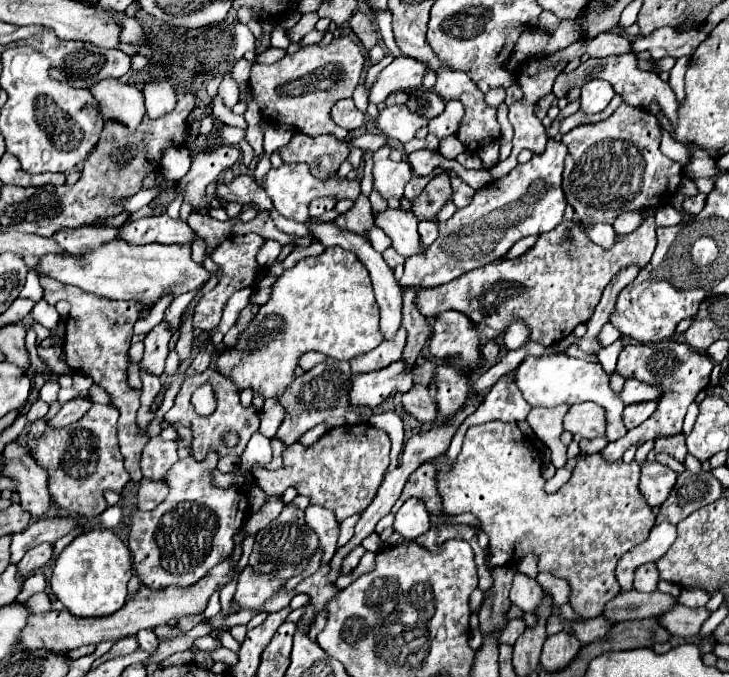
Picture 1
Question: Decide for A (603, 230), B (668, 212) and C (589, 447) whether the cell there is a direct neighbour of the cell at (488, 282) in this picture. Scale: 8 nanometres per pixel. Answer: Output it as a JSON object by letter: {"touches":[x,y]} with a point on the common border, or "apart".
{"A":{"touches":[591,240]},"B":{"touches":[654,219]},"C":"apart"}

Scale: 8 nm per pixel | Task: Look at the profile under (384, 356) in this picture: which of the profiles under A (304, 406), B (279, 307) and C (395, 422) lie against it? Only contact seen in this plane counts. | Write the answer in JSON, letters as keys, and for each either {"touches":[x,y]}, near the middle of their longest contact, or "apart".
{"A":{"touches":[350,369]},"B":{"touches":[366,352]},"C":"apart"}

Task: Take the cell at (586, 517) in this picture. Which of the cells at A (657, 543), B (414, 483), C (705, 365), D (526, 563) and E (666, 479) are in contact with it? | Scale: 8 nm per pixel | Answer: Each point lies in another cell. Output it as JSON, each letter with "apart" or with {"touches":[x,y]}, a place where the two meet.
{"A":{"touches":[624,554]},"B":{"touches":[437,490]},"C":{"touches":[607,460]},"D":{"touches":[526,555]},"E":{"touches":[640,492]}}

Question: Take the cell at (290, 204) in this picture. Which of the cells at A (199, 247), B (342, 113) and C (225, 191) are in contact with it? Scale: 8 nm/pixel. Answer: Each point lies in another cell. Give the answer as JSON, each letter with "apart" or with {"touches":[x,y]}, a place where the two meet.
{"A":"apart","B":"apart","C":{"touches":[269,196]}}

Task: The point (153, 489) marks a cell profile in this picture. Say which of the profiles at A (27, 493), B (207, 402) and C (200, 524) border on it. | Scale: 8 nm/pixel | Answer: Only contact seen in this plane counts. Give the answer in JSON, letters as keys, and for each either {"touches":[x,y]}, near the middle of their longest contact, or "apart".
{"A":"apart","B":"apart","C":{"touches":[160,503]}}

